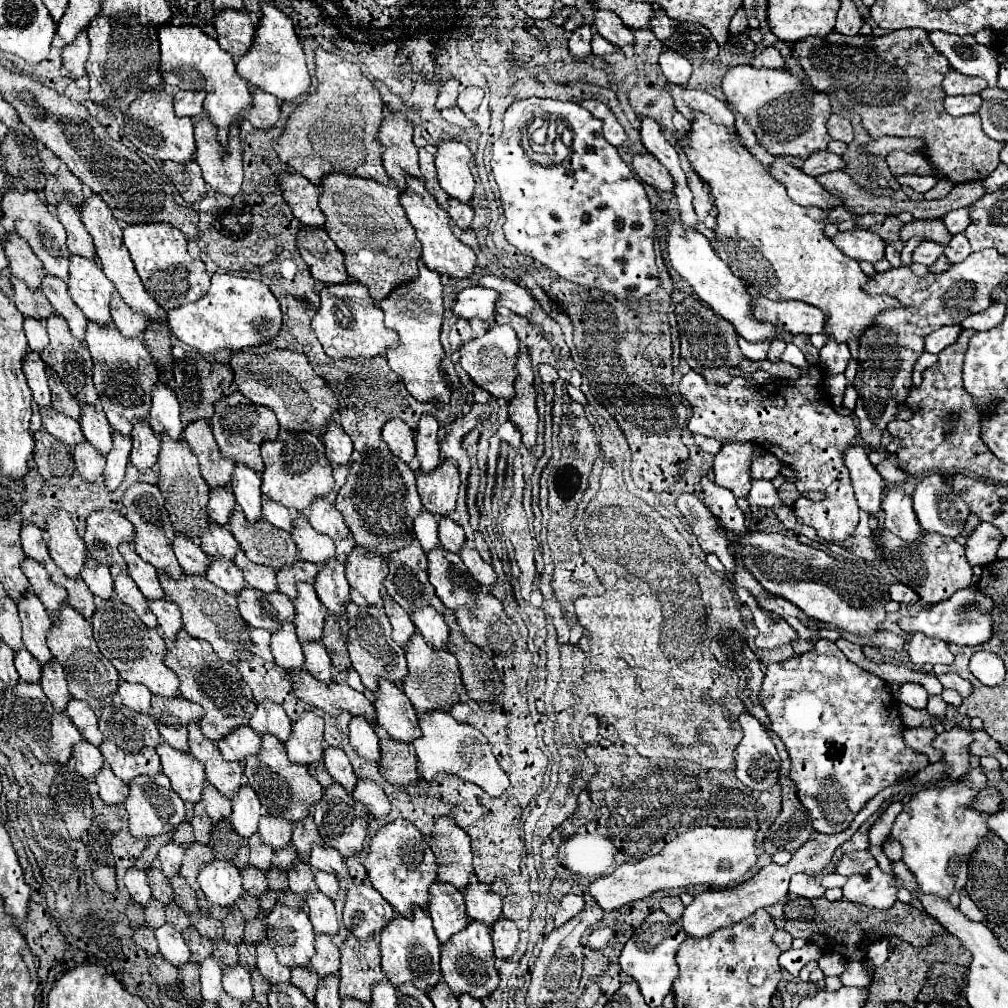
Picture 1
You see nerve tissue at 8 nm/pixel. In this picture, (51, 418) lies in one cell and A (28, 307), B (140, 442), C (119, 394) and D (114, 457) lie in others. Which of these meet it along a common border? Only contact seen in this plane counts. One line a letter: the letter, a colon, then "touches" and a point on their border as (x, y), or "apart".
A: apart
B: apart
C: apart
D: apart

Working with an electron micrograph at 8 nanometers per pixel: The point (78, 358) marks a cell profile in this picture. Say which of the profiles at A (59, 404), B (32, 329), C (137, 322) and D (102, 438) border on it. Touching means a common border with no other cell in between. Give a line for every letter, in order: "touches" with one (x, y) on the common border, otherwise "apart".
A: touches (69, 393)
B: touches (48, 339)
C: apart
D: touches (90, 405)

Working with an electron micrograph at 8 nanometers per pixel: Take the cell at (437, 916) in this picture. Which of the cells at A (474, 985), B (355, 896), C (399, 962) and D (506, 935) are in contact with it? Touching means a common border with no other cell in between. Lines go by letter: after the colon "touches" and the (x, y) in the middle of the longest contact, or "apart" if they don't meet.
A: touches (456, 934)
B: apart
C: touches (434, 928)
D: apart

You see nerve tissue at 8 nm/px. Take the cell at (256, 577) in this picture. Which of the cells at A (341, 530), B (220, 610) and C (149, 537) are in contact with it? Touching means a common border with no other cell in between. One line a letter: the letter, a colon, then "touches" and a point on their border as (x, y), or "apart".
A: apart
B: apart
C: apart

